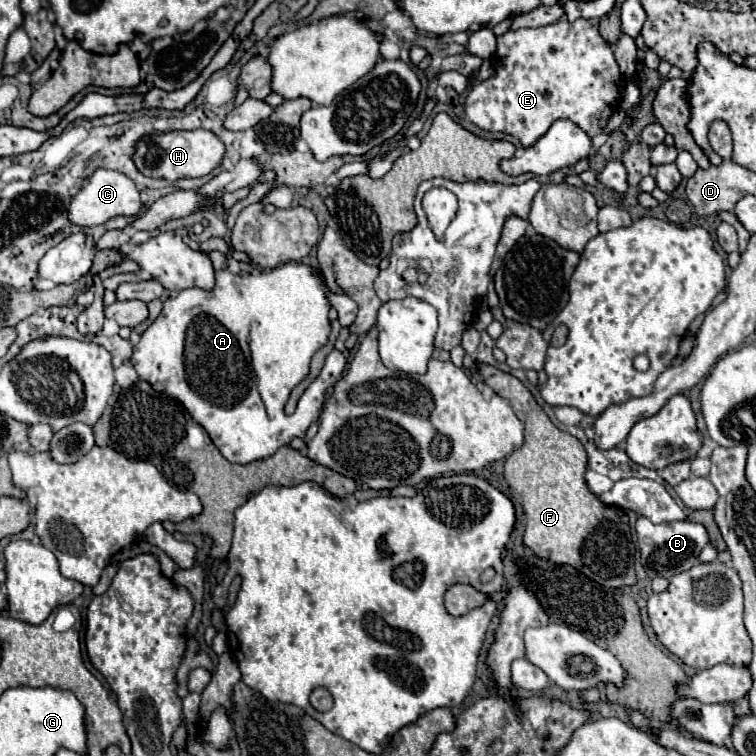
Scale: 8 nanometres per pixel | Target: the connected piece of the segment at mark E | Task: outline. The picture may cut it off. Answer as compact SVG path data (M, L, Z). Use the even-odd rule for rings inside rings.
M562 17L556 25L506 31L498 37L498 49L490 61L494 73L486 81L472 85L464 103L464 113L476 127L490 133L508 133L516 137L522 147L532 147L558 119L570 119L586 131L588 137L594 137L606 127L618 105L620 71L612 47L598 33L596 19L576 19L568 23L566 17Z

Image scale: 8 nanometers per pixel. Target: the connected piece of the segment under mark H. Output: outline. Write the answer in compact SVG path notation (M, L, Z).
M194 129L194 131L170 131L164 135L150 135L144 137L136 145L134 163L146 177L158 177L176 181L180 177L204 177L212 169L216 169L226 155L224 143L206 129Z

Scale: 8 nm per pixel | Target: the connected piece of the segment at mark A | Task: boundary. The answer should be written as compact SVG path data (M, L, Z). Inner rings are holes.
M292 261L276 269L268 269L264 273L248 275L234 275L226 269L220 269L216 271L216 285L212 291L192 287L164 301L164 309L158 319L142 333L140 341L134 345L130 363L134 365L138 377L142 381L148 381L152 389L180 401L192 415L192 419L198 421L210 433L212 443L230 463L246 465L258 459L266 459L274 455L278 447L288 445L294 437L306 435L306 429L312 421L318 419L322 411L326 389L332 387L344 373L346 357L340 351L332 351L326 357L318 379L314 379L306 393L300 397L295 412L291 415L285 413L284 408L290 391L308 375L312 355L328 343L328 311L332 307L328 293L330 289L328 285L324 285L324 275L318 273L316 267L306 263ZM248 345L252 349L254 371L250 367Z

